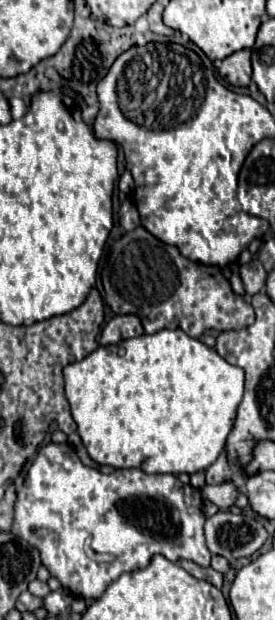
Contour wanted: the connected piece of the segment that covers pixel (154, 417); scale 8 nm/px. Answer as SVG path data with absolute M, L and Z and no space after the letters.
M179 328L121 340L113 346L99 346L83 360L67 364L63 374L65 396L89 456L99 464L141 468L147 474L193 474L207 470L221 454L243 398L243 370Z

